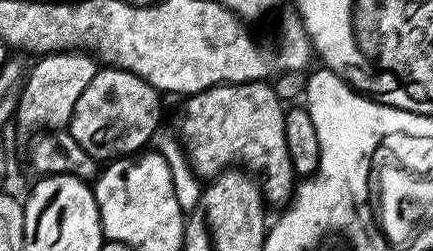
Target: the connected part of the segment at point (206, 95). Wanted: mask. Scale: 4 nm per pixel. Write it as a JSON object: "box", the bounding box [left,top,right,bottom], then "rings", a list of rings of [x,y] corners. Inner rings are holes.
{"box":[177,80,295,208],"rings":[[[265,80],[231,82],[188,95],[177,122],[177,134],[190,171],[198,179],[212,180],[227,169],[240,168],[255,179],[270,207],[281,208],[293,196],[295,171],[287,152],[286,107],[269,84]]]}

